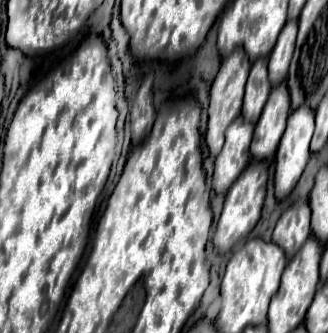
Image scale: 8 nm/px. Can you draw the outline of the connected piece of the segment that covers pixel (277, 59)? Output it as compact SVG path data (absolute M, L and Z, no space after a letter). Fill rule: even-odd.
M287 21L287 25L283 27L279 41L277 41L277 45L269 57L271 87L277 87L279 83L283 83L287 79L289 61L291 61L293 49L295 49L295 37L297 37L297 21Z

